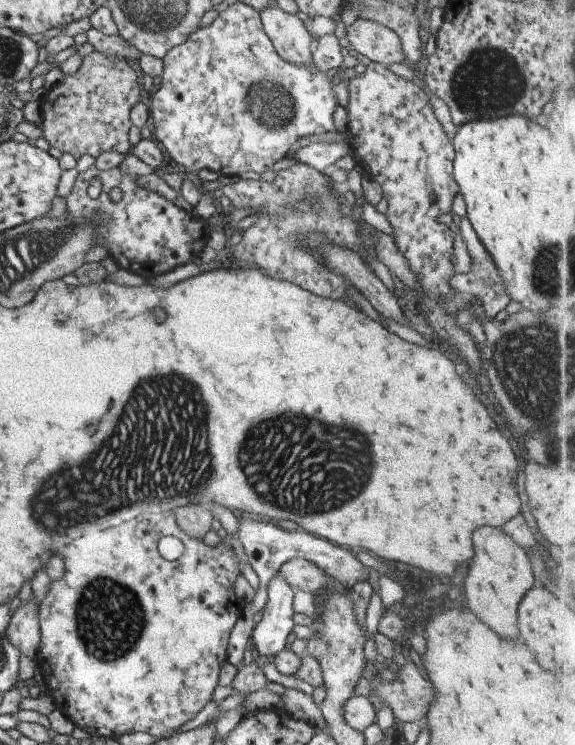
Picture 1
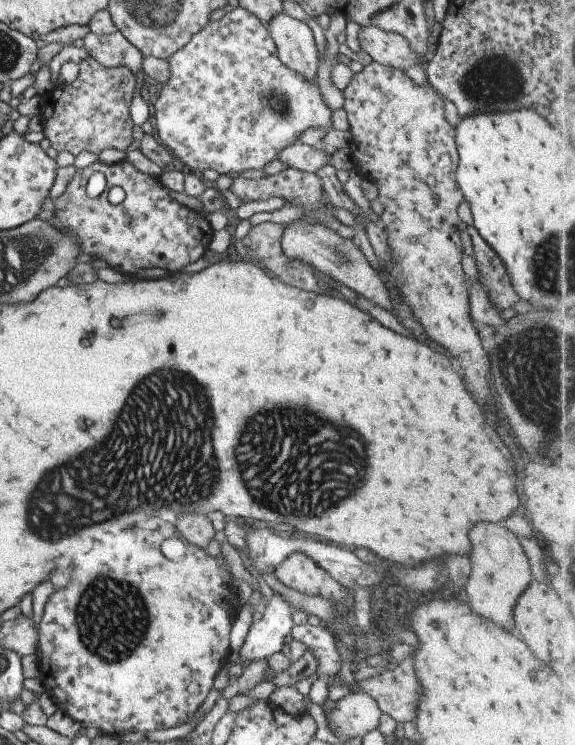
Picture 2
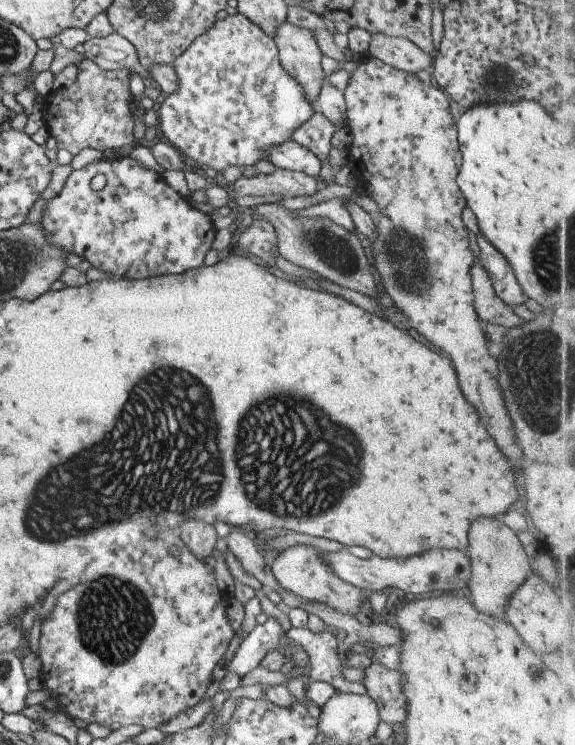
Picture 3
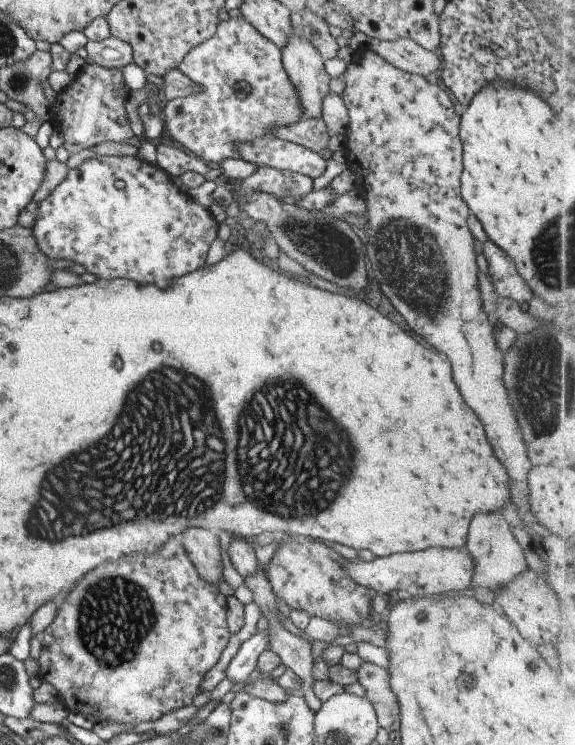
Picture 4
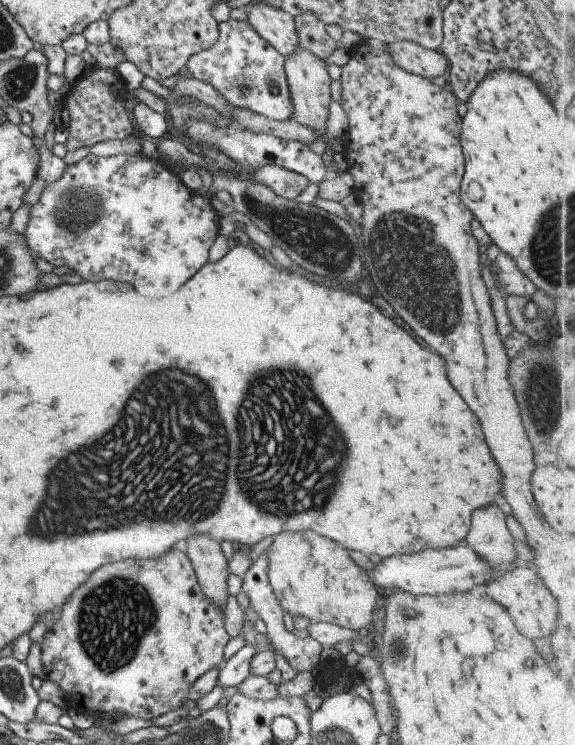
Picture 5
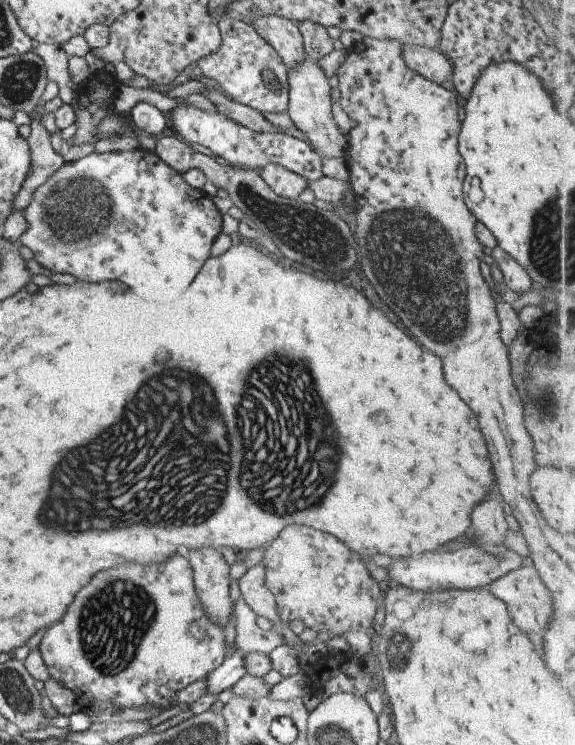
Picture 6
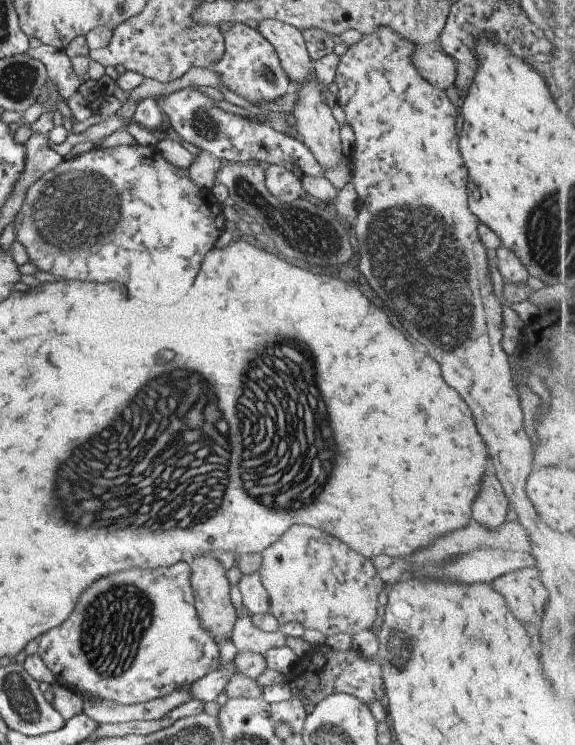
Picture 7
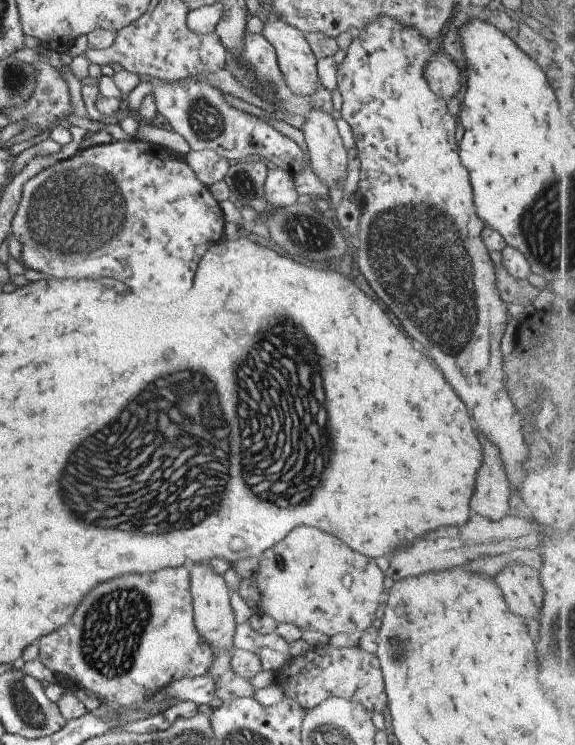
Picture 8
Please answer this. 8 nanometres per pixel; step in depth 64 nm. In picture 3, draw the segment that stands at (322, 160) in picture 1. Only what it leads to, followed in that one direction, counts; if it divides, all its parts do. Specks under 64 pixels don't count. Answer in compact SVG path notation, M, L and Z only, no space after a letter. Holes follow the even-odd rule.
M294 141L282 142L268 150L268 158L264 160L272 163L278 169L302 171L311 177L318 177L322 167L320 159L306 147Z

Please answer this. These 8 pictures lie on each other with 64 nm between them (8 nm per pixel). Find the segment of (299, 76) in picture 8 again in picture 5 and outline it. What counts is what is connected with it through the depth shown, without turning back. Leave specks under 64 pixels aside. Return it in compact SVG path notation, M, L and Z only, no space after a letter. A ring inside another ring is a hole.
M263 1L245 9L249 24L284 57L300 47L293 17Z

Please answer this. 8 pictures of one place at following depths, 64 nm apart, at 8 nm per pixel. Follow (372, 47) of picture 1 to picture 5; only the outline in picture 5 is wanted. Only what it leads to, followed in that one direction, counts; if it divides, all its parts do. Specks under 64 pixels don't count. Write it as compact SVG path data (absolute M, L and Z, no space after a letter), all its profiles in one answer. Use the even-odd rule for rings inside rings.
M413 41L385 44L384 50L399 68L427 80L448 72L448 61L438 50L423 48Z

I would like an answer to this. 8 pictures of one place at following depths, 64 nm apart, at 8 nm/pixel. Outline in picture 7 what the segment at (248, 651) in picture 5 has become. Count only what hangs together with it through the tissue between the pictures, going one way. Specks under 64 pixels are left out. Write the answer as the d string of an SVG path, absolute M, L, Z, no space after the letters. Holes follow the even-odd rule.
M234 661L230 664L226 664L224 668L215 670L214 672L209 672L206 676L199 678L196 682L192 684L184 684L182 688L178 690L190 690L192 698L194 700L200 700L200 702L211 702L220 696L220 693L224 693L224 688L228 684L228 680L234 676L234 674L240 673L236 670L234 666Z

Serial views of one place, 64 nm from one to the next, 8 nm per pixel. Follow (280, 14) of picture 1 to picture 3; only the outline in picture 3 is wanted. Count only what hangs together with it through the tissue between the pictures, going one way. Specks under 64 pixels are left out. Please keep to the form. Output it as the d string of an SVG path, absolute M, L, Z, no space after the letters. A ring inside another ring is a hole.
M286 19L284 24L278 26L273 39L278 46L282 66L302 84L308 104L316 107L326 76L320 66L322 53L312 38L312 32L298 28Z

